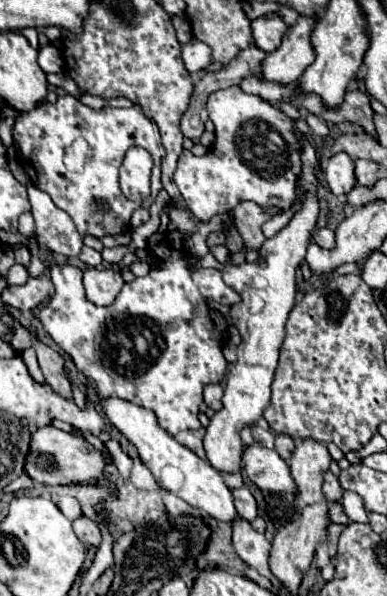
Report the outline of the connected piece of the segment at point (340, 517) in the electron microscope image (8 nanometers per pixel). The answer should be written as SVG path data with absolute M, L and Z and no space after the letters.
M339 502L329 504L329 518L331 518L331 522L349 524L349 518L347 518L347 514L345 514L345 510L343 510L343 506Z

